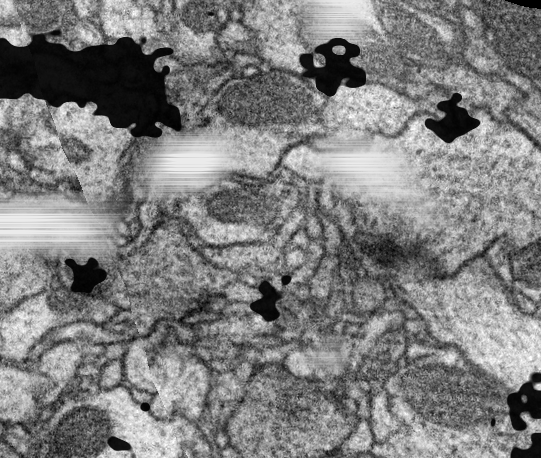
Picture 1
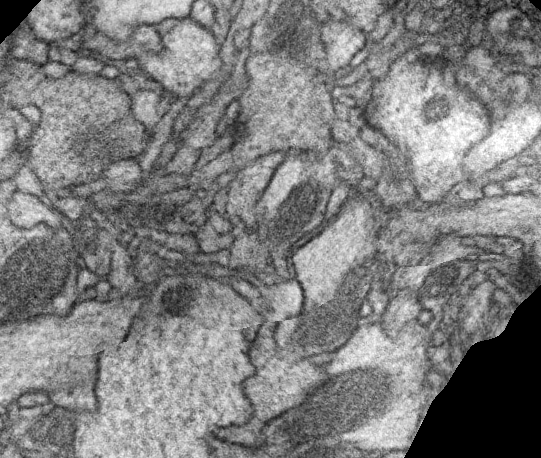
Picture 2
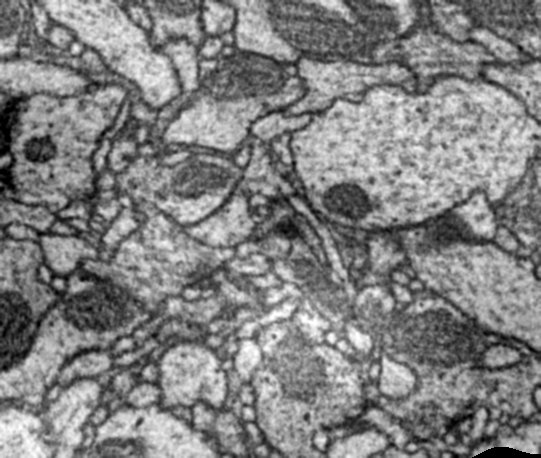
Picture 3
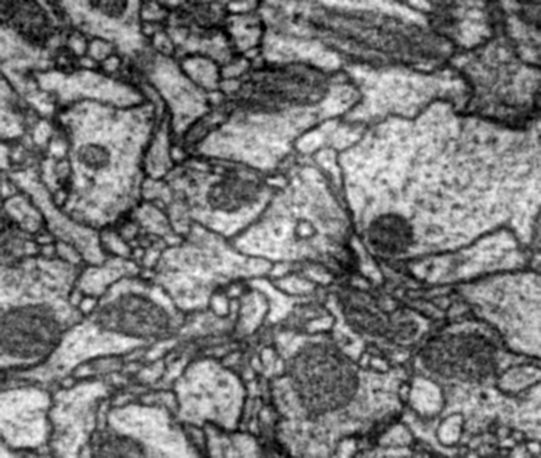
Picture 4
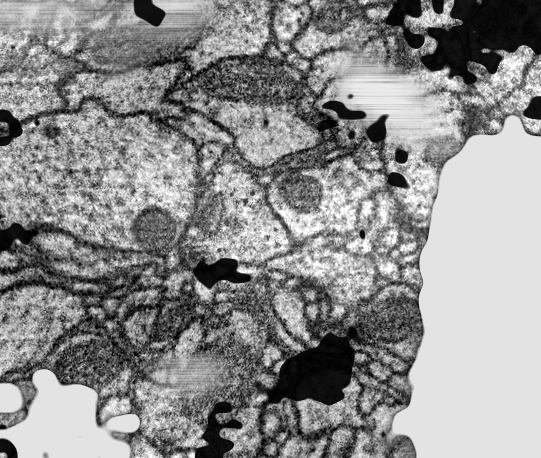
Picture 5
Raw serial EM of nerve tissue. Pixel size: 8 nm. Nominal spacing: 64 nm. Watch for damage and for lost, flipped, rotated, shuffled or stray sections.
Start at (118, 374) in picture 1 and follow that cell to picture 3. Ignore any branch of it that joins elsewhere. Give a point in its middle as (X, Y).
(142, 394)

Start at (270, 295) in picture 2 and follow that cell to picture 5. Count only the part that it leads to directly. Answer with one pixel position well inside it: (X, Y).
(199, 129)

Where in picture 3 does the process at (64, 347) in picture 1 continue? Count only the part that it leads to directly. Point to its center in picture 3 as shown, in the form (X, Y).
(65, 419)

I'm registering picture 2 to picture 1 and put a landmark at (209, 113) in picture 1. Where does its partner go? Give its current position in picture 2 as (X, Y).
(382, 241)

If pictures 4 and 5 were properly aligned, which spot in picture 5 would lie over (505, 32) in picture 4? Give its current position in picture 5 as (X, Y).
(41, 40)

